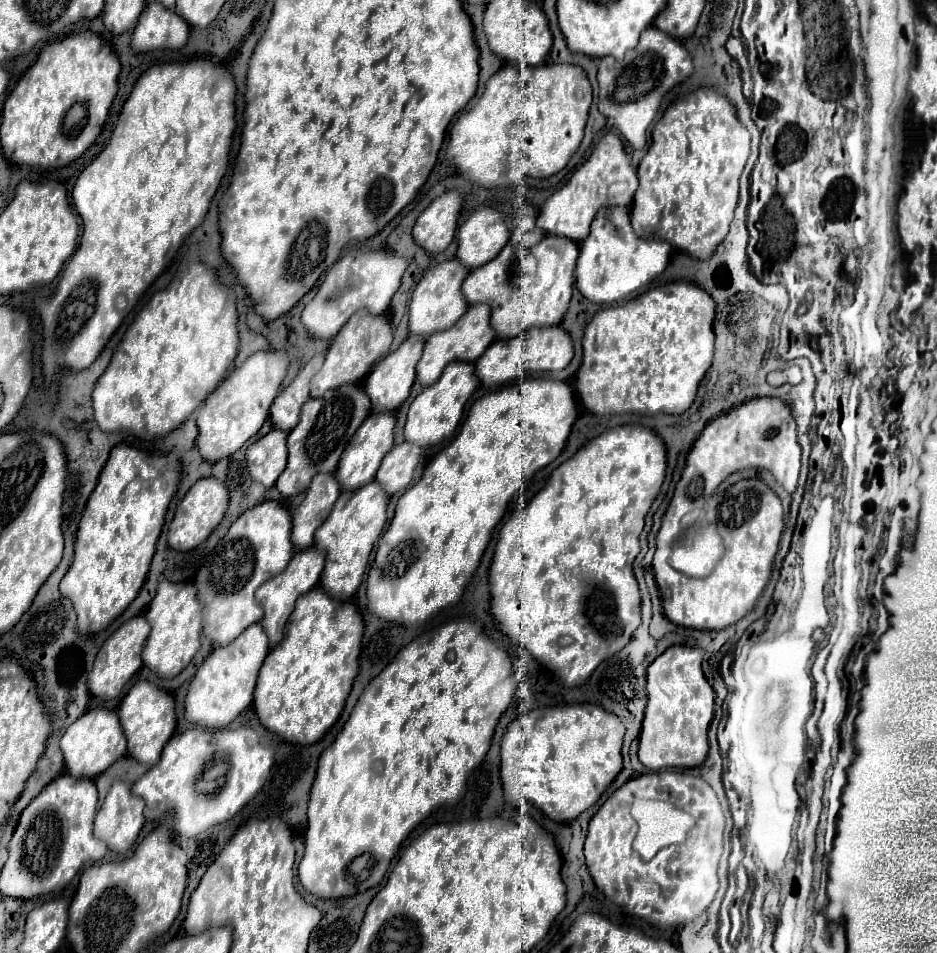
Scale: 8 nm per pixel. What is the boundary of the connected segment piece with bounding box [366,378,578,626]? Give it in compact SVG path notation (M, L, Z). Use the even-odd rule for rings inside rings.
M530 378L518 385L504 386L476 400L452 440L426 466L418 484L410 486L396 504L396 514L378 540L376 560L368 572L368 610L388 622L420 626L440 608L454 604L464 594L480 558L490 542L494 526L504 516L512 494L522 491L538 470L548 466L562 452L572 424L578 416L576 400L566 382Z

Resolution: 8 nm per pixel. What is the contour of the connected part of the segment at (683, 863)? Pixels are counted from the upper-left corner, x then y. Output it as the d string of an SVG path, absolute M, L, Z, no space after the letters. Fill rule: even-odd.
M668 770L642 774L620 786L592 816L584 844L586 868L596 888L614 904L634 916L644 918L652 926L676 928L694 920L694 916L700 916L718 892L720 884L716 870L722 856L724 826L726 816L720 808L716 792L700 776ZM636 798L668 800L674 806L686 810L696 818L694 832L688 832L688 838L680 846L672 844L660 848L652 860L644 862L640 854L632 850L632 840L638 832L632 818L632 804Z

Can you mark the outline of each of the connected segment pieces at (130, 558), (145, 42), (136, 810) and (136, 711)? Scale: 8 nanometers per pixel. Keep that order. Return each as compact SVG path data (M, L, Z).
M118 444L116 448L112 448L110 458L104 470L100 472L98 486L90 494L86 510L80 518L72 566L60 582L60 592L72 600L72 606L78 614L76 620L78 634L88 636L104 630L138 596L146 580L146 574L150 570L150 560L156 552L156 542L162 532L164 516L176 492L178 480L180 480L180 464L172 456L154 456L138 448L132 448L128 444Z
M148 4L134 28L132 50L150 52L150 50L178 50L188 40L190 26L174 10L164 8L162 4Z
M114 782L114 786L110 788L100 812L96 814L94 836L98 836L98 840L104 840L112 852L126 854L142 830L142 824L144 824L142 810L144 810L144 800L130 792L130 784Z
M148 680L136 682L130 692L124 696L120 708L118 708L122 730L128 738L128 754L136 758L144 766L154 766L158 762L158 756L162 754L164 744L172 738L176 728L176 714L174 714L174 700L168 692L160 690Z

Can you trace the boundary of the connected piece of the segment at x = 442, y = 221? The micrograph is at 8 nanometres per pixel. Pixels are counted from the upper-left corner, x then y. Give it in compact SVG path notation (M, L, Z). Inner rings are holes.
M458 190L446 192L436 198L416 220L412 228L414 242L424 248L428 254L444 252L454 240L454 232L458 226L462 196Z

